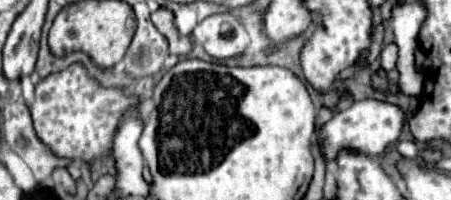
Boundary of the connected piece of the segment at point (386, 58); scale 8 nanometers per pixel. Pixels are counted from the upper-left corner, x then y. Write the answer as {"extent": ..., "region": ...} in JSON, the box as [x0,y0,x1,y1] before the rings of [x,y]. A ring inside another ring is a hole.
{"extent":[379,43,397,71],"region":[[[387,43],[379,57],[381,57],[381,67],[385,71],[391,71],[395,67],[395,63],[397,63],[397,45],[395,43]]]}

